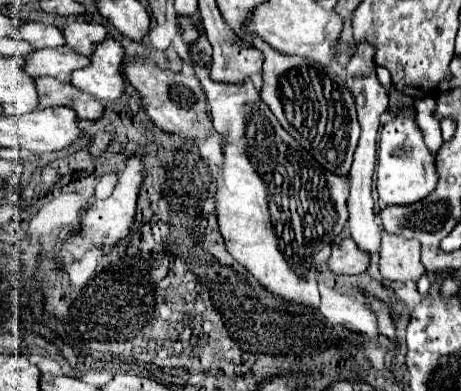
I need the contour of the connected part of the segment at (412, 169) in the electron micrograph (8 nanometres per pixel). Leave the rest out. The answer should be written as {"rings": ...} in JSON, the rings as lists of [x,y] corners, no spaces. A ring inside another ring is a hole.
{"rings":[[[391,119],[383,125],[379,141],[377,191],[385,205],[407,205],[427,197],[437,185],[435,157],[423,143],[423,133],[411,119]]]}

